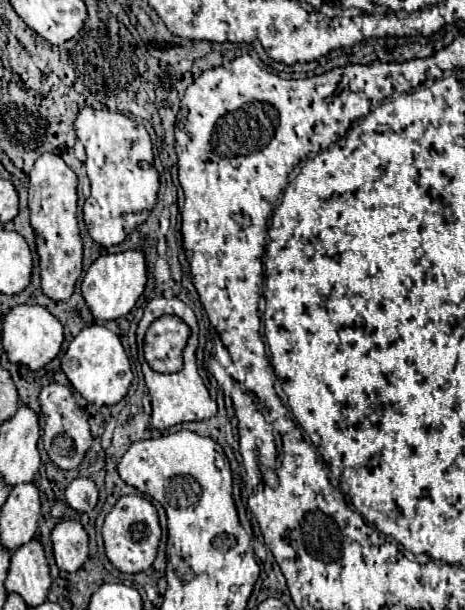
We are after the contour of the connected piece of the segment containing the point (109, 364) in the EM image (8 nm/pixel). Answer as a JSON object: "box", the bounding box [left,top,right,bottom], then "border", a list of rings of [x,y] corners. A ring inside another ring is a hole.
{"box":[62,326,132,406],"border":[[[86,326],[68,346],[66,354],[62,356],[62,372],[72,382],[76,392],[80,392],[90,404],[106,406],[120,402],[130,384],[132,384],[132,368],[130,360],[122,348],[120,338],[104,326]]]}

